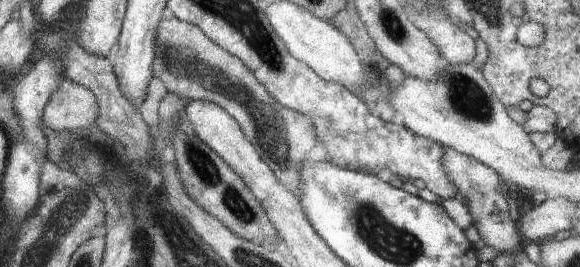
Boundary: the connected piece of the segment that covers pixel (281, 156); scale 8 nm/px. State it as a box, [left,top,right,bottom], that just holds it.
[152,17,316,202]

